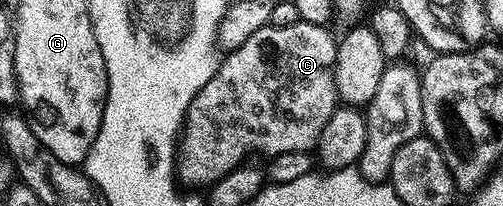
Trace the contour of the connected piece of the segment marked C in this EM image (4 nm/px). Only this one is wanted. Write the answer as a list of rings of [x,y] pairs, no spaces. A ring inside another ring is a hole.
[[[299,19],[293,26],[273,26],[268,24],[266,28],[257,30],[253,38],[246,42],[241,42],[239,48],[230,49],[220,59],[219,69],[213,74],[213,78],[199,89],[197,98],[193,100],[187,111],[187,119],[181,133],[181,141],[177,149],[177,172],[181,177],[182,183],[187,184],[204,184],[210,186],[219,181],[225,174],[233,171],[237,165],[244,163],[254,152],[264,152],[267,158],[277,154],[285,154],[289,150],[301,150],[302,152],[311,152],[316,147],[321,138],[321,130],[325,130],[325,122],[335,112],[337,105],[340,103],[339,90],[335,85],[335,59],[337,58],[337,36],[331,33],[330,27],[322,28],[313,26],[309,22]]]

